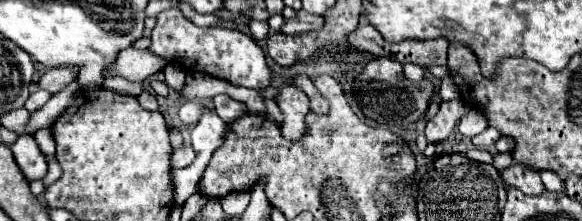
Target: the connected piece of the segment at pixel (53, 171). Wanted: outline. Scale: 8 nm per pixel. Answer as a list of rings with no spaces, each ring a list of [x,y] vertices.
[[[54,158],[54,160],[51,160],[48,163],[48,173],[42,180],[45,188],[52,185],[58,178],[60,178],[61,175],[62,169],[60,168],[60,165],[58,164],[56,158]]]

